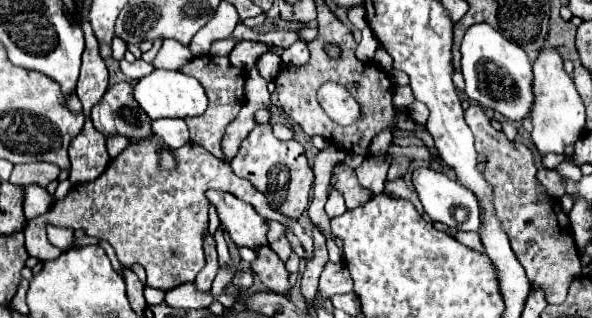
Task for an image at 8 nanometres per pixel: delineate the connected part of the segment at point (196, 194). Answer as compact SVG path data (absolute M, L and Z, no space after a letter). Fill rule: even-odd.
M159 138L147 140L147 144L129 144L123 154L111 160L111 166L107 166L97 180L73 186L45 216L29 220L25 228L25 248L29 256L45 262L61 254L61 250L47 240L47 222L57 228L85 230L87 236L107 240L115 248L121 264L141 264L147 270L149 288L169 292L179 284L193 282L203 268L203 232L207 222L201 222L201 196L209 188L233 194L251 204L263 218L275 220L301 236L303 228L297 219L275 212L251 182L235 176L227 162L217 160L203 146L189 142L177 148L175 160L179 160L179 168L175 168L175 172L159 168L159 148L163 148Z

